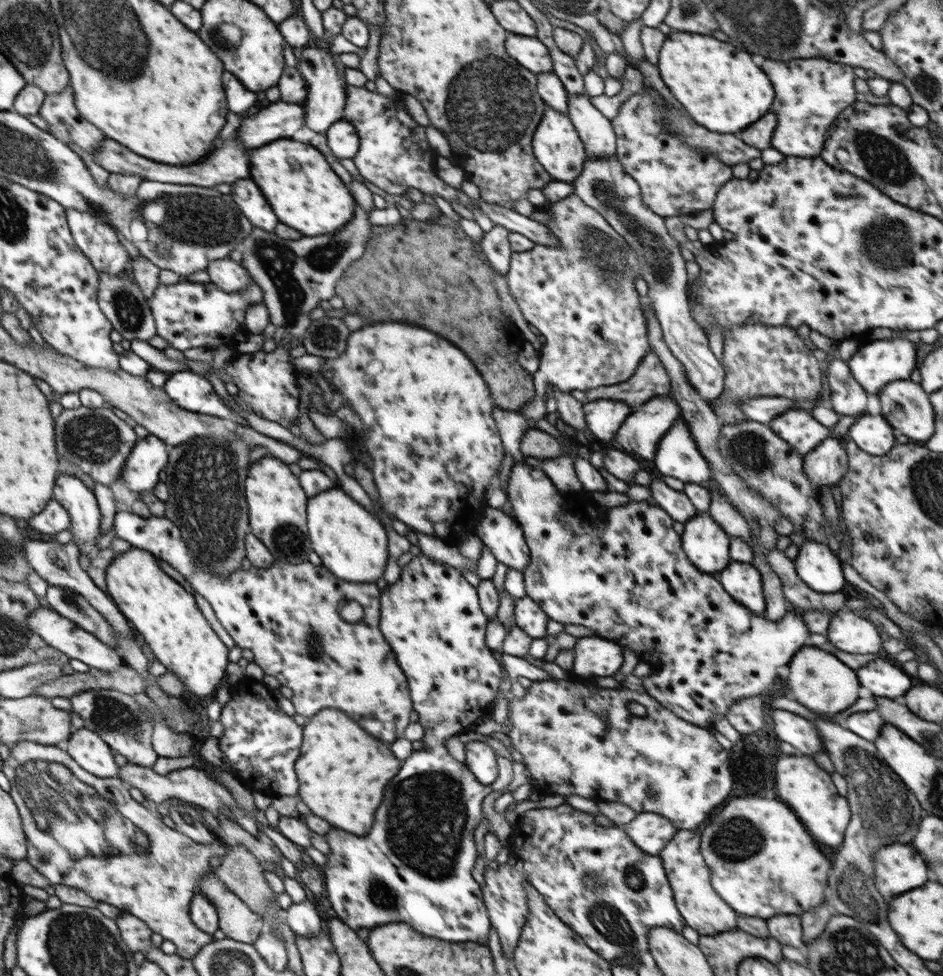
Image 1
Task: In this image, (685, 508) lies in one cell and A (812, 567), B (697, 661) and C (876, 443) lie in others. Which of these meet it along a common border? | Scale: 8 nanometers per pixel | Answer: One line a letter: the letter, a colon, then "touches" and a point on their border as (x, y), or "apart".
A: apart
B: touches (665, 511)
C: apart

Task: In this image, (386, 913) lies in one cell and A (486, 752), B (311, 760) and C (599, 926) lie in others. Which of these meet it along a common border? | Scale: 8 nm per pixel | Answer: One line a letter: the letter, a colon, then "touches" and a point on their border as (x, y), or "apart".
A: touches (475, 777)
B: touches (375, 812)
C: touches (485, 907)

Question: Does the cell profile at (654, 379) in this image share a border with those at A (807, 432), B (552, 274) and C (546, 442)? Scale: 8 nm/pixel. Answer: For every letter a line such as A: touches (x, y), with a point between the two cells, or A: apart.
A: apart
B: touches (621, 381)
C: apart

